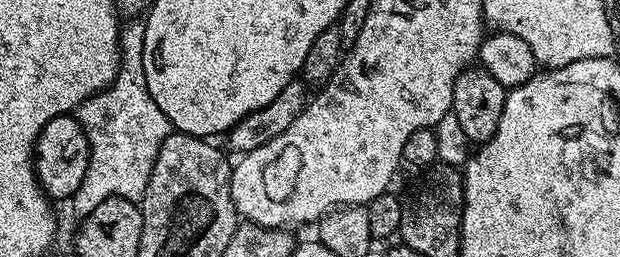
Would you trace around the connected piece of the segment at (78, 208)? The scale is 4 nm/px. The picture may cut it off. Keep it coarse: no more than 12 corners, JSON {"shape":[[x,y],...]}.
{"shape":[[143,20],[121,28],[120,69],[78,107],[91,159],[81,219],[143,198],[172,133],[150,97]]}

